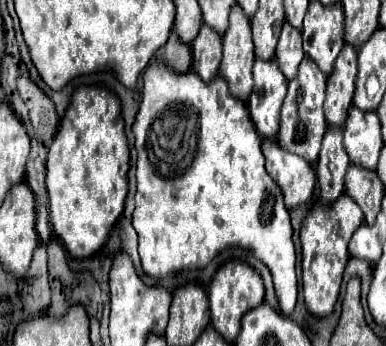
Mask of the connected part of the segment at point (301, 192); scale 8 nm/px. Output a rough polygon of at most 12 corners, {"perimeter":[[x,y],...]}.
{"perimeter":[[263,140],[267,174],[287,208],[311,198],[315,172],[301,156]]}

